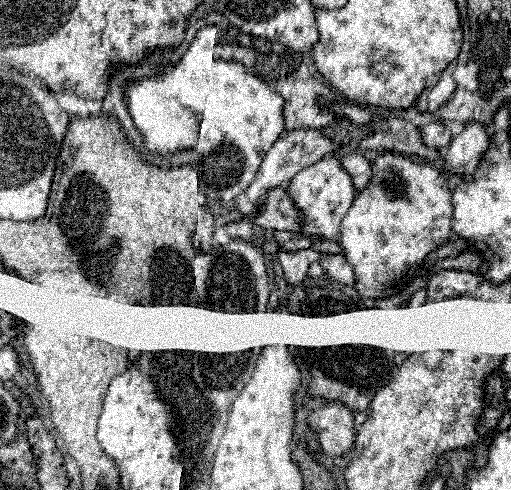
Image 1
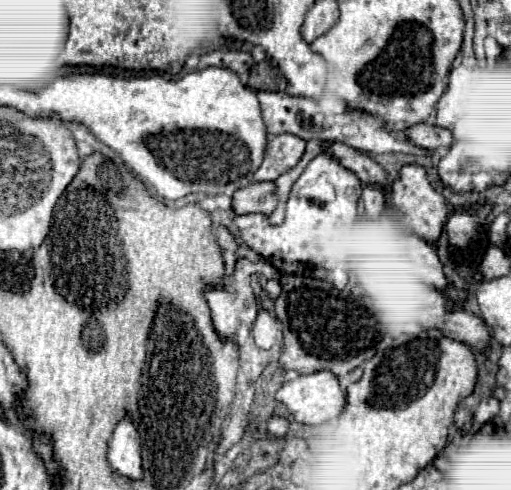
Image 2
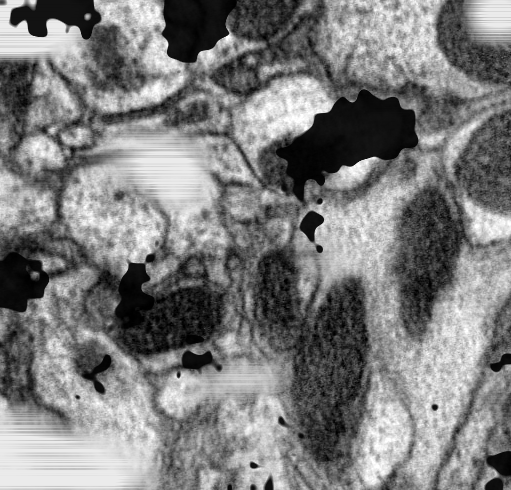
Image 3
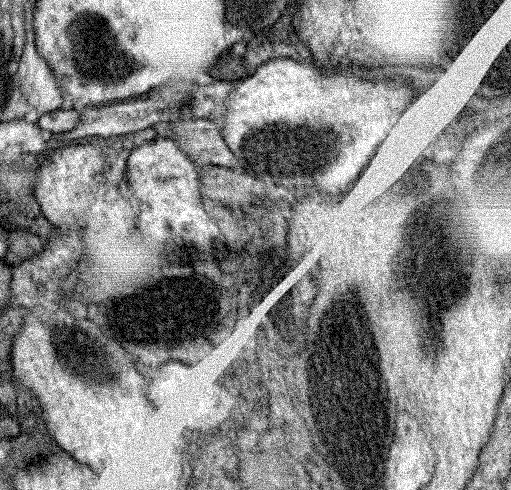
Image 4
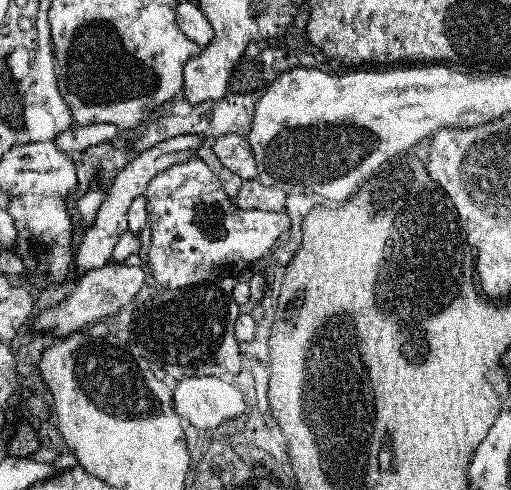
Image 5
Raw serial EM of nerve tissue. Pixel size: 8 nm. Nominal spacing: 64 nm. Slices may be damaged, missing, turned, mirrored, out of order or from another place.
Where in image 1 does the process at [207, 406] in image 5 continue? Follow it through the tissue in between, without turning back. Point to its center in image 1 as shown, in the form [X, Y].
[334, 424]

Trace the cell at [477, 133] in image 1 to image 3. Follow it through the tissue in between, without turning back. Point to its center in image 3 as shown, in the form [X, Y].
[40, 154]

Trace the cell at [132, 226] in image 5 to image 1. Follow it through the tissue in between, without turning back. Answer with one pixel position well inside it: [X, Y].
[359, 171]

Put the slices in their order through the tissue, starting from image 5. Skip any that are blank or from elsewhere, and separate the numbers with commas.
5, 2, 4, 3, 1

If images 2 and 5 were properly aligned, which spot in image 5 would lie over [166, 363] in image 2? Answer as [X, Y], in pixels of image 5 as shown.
[344, 363]

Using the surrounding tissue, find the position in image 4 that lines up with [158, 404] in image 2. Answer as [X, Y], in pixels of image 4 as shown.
[375, 422]

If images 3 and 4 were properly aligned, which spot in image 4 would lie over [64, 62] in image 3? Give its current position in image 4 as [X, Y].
[51, 52]

